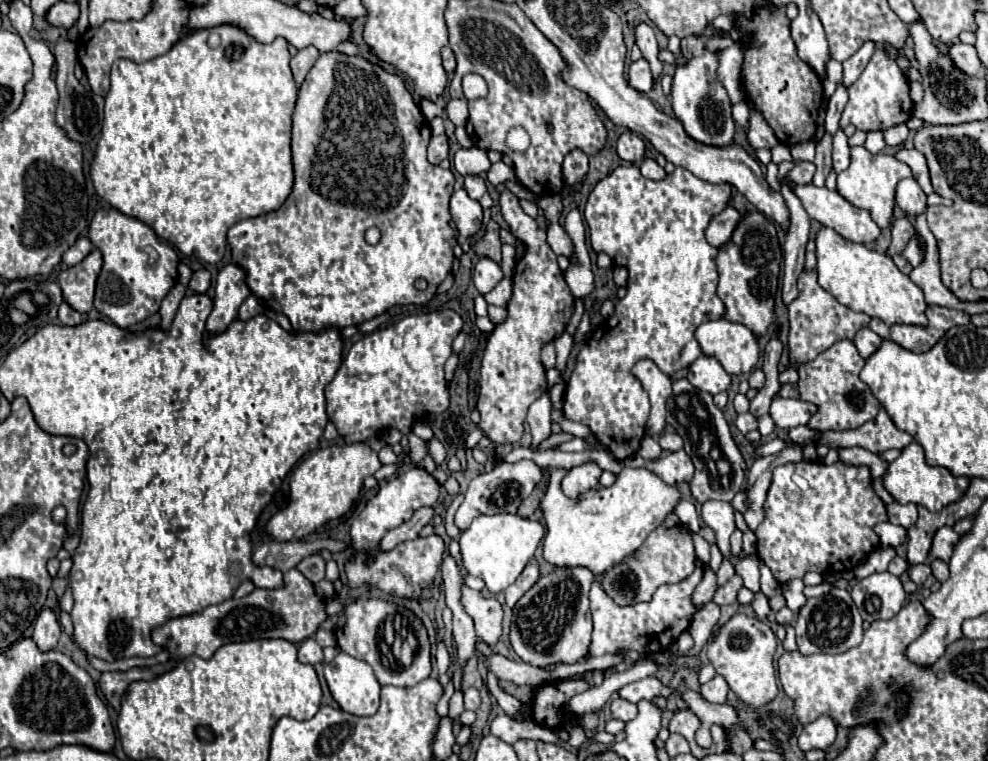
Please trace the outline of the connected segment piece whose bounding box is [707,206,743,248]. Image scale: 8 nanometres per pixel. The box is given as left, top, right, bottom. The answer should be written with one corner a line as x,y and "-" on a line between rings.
727,206
721,214
717,214
717,218
713,218
713,222
709,224
709,230
707,230
707,238
709,238
709,244
713,246
723,246
729,242
733,230
739,226
739,222
743,220
743,212
739,212
737,208
733,206

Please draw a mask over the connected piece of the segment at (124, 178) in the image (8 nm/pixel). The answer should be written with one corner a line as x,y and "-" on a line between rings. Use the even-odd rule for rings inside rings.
233,24
195,30
167,54
145,64
121,58
111,70
105,122
91,164
97,194
125,216
145,222
185,256
217,264
227,246
227,230
245,218
277,210
293,188
291,116
297,84
289,68
285,38
261,44
-
209,32
221,36
219,48
207,46

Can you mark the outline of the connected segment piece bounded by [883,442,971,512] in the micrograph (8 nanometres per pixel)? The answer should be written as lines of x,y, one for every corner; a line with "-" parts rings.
911,442
901,456
889,464
885,476
883,476
883,484
887,488
887,492
899,502
899,504
921,504
927,510
941,510
949,504
955,504
961,500
961,496
965,494
965,490
969,488
971,480
969,478
961,478
961,476
953,476
947,468
941,466
929,466
925,462
925,454
923,448
917,442

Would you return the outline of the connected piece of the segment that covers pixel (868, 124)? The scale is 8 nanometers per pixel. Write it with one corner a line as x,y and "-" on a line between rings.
879,48
873,58
869,60
867,68
859,76
859,80
849,88
849,102
841,116
841,128
847,124
855,124
857,130
887,130
895,124
907,122
911,118
911,100
909,100
909,86
907,78
901,74
895,60

